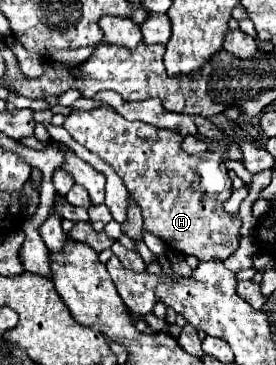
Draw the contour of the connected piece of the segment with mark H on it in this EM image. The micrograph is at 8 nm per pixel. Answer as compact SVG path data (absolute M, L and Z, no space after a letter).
M107 105L91 109L91 111L75 111L71 113L63 127L71 133L71 137L85 145L91 153L105 159L117 175L123 179L131 197L143 211L143 227L163 239L167 247L183 255L195 255L199 261L225 261L231 253L237 251L241 241L241 217L229 215L223 209L223 201L231 195L231 179L227 175L227 167L223 163L223 155L215 151L205 151L199 155L189 155L181 149L183 135L175 129L159 129L145 123L129 123L119 117Z

